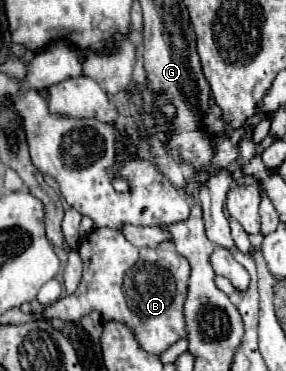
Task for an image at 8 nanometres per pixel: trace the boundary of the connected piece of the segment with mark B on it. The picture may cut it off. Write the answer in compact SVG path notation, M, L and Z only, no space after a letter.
M94 228L82 240L78 252L84 262L84 278L72 296L66 296L42 310L44 320L60 318L74 322L84 314L90 314L90 310L96 310L104 320L118 320L136 330L140 346L152 354L164 352L186 334L184 300L188 296L190 266L170 240L156 246L136 248L118 230Z

